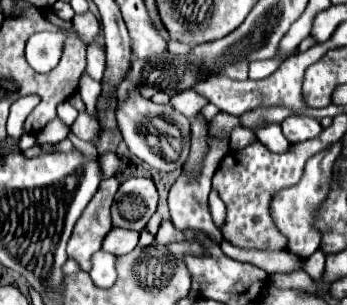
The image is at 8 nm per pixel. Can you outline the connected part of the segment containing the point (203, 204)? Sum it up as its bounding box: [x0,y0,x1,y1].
[169,138,227,244]

